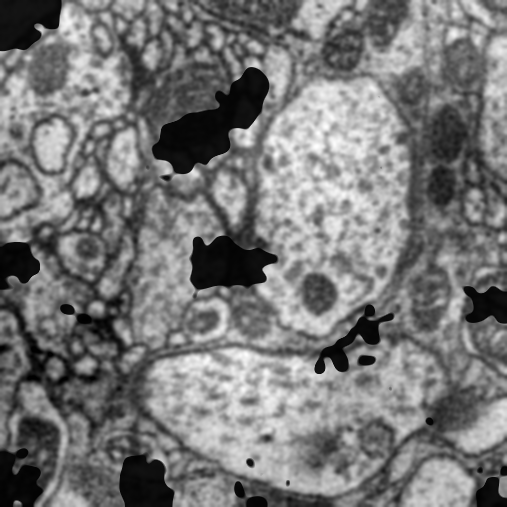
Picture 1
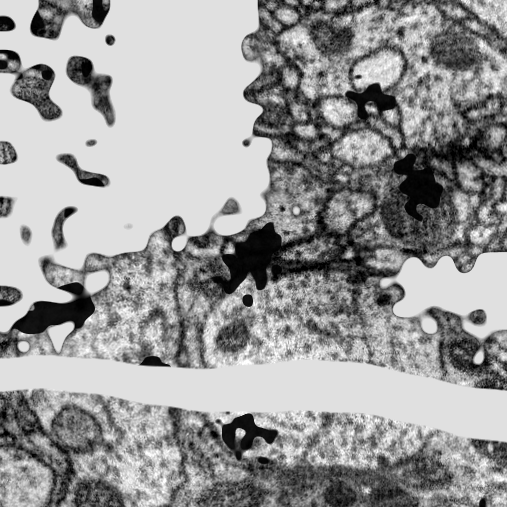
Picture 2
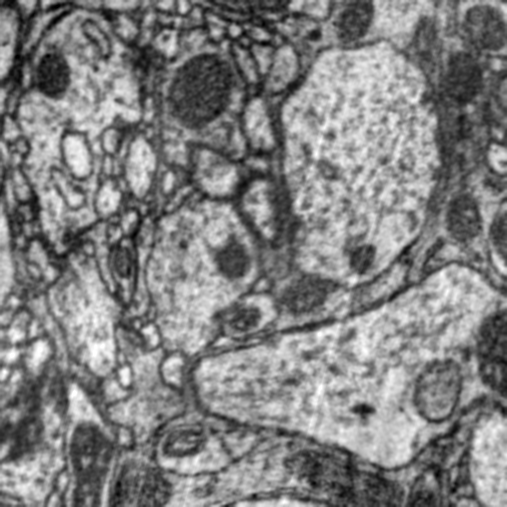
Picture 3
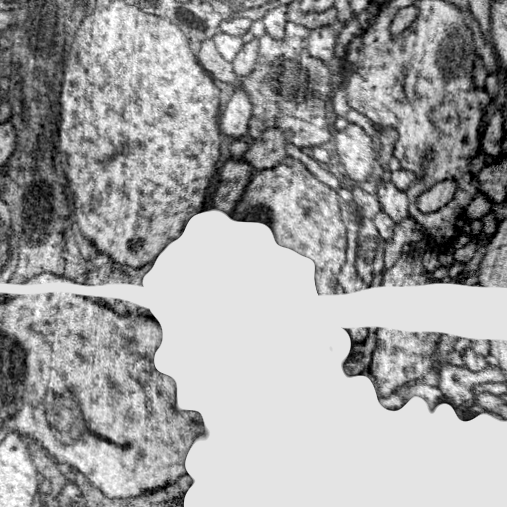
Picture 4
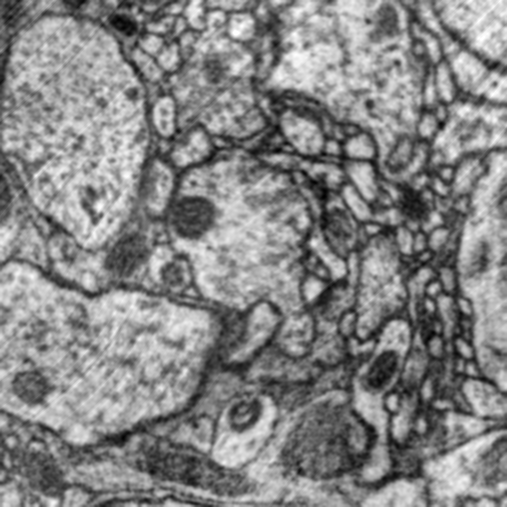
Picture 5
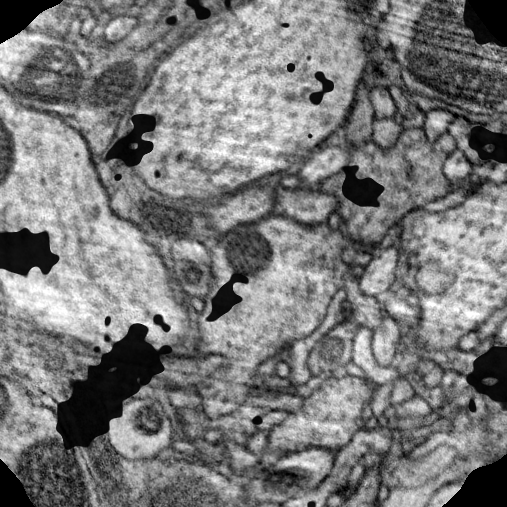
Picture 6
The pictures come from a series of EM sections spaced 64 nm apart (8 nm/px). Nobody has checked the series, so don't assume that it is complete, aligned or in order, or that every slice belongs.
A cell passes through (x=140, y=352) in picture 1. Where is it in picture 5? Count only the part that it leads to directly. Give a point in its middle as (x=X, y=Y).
(x=262, y=321)

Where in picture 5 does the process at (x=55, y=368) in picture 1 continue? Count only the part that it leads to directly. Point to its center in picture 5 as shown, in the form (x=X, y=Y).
(x=346, y=324)

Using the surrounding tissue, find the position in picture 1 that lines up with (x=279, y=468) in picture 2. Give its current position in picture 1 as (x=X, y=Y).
(x=407, y=244)

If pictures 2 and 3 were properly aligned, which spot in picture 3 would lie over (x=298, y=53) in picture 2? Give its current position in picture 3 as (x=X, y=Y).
(x=69, y=237)

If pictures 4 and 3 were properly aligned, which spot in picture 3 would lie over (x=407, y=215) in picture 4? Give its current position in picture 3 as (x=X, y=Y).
(x=91, y=215)

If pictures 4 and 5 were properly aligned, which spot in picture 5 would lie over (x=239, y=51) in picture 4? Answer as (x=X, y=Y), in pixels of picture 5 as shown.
(x=162, y=46)

